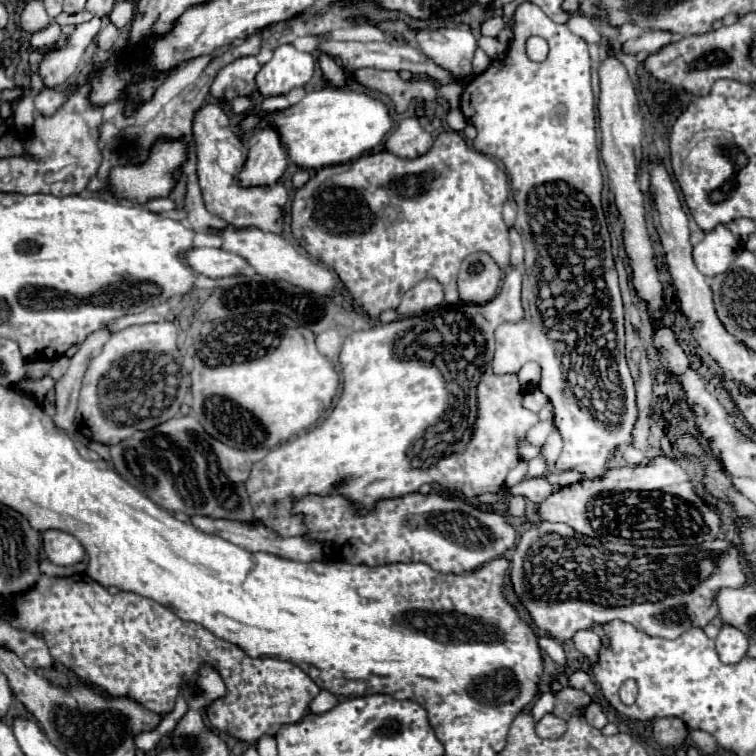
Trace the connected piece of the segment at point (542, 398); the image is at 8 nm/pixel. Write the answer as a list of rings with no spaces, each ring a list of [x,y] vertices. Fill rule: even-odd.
[[[532,389],[526,391],[523,406],[532,411],[540,411],[547,400],[548,398],[540,390]]]

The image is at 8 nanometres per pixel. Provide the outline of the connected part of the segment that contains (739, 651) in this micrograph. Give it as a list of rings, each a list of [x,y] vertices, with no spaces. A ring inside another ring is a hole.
[[[723,624],[719,636],[715,638],[715,650],[721,662],[725,664],[739,662],[747,654],[747,646],[749,646],[747,636],[729,624]]]

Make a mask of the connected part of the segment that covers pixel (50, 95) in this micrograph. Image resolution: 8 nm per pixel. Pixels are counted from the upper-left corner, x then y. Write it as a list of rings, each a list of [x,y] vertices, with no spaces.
[[[45,88],[43,92],[39,92],[35,96],[35,108],[43,114],[43,116],[53,116],[57,112],[57,108],[65,102],[65,96],[69,94],[69,90],[65,92],[57,92],[57,90],[49,90]]]

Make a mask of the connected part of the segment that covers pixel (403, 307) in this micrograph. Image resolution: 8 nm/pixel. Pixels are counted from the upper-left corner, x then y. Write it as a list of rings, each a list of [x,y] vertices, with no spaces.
[[[423,280],[411,290],[405,292],[397,314],[399,316],[415,316],[423,314],[425,310],[437,308],[443,302],[443,288],[437,280]]]

